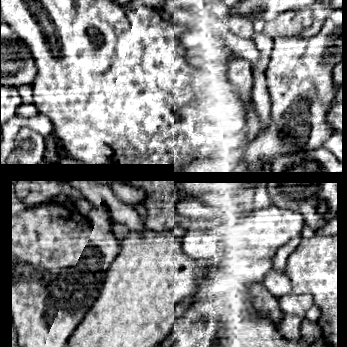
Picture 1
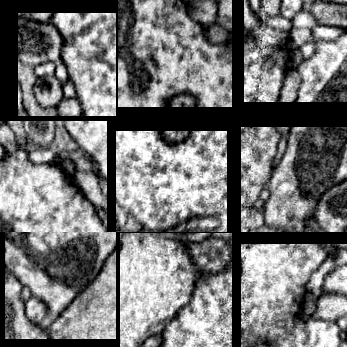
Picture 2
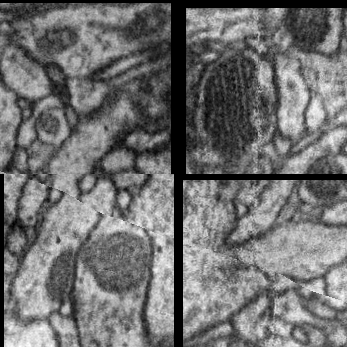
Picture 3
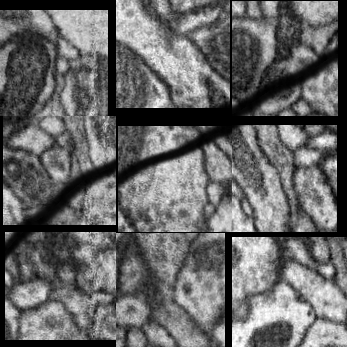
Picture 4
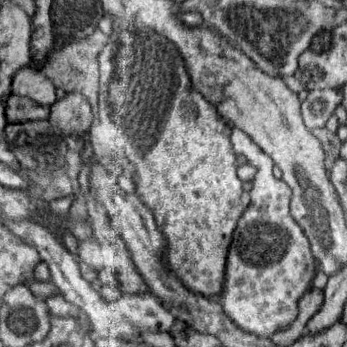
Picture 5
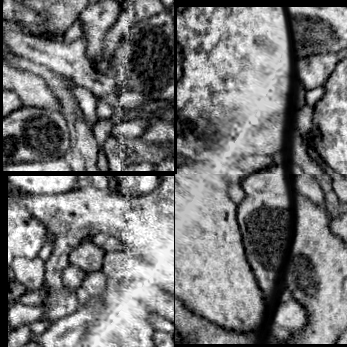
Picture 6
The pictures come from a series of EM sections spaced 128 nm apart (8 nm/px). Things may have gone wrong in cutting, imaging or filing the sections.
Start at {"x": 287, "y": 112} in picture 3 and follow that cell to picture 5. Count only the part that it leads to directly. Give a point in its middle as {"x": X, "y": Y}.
{"x": 71, "y": 116}

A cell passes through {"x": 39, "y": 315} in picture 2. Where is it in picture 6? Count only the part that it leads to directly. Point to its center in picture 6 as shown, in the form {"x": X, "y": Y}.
{"x": 290, "y": 315}

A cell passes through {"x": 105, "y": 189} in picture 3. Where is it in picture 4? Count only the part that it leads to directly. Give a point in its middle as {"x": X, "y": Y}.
{"x": 238, "y": 259}

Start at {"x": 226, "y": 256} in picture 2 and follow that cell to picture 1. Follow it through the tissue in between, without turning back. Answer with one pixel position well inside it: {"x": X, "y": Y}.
{"x": 220, "y": 285}

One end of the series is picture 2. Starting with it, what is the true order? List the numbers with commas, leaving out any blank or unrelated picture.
2, 1, 6, 3, 5, 4

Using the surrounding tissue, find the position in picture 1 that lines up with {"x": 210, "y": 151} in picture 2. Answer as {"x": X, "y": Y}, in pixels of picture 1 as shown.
{"x": 194, "y": 140}

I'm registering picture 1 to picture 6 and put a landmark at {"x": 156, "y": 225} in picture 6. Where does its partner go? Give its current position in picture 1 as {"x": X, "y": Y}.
{"x": 187, "y": 274}

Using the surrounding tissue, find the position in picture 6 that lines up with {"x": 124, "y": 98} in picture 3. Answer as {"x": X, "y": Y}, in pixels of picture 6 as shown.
{"x": 246, "y": 73}

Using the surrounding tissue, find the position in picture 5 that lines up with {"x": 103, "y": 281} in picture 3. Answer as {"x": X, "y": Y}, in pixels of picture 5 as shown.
{"x": 285, "y": 261}

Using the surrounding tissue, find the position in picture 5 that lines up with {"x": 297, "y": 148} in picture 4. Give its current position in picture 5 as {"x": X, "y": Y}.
{"x": 342, "y": 147}

